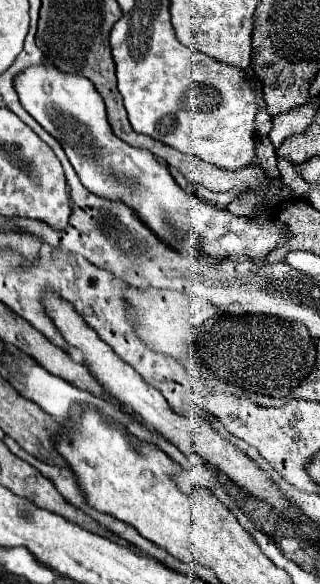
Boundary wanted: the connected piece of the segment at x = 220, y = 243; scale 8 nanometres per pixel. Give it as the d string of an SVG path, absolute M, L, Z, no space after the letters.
M38 66L24 70L16 78L16 92L26 112L62 144L80 182L104 198L128 204L136 216L174 250L196 252L196 258L266 258L270 250L276 250L280 244L284 244L284 232L272 224L272 212L252 220L236 216L226 208L208 204L196 196L194 182L188 180L184 184L188 192L184 192L168 168L160 164L152 152L132 148L120 140L108 126L104 100L88 78L76 76L74 92L52 92L52 78L48 78L46 92L44 66Z

